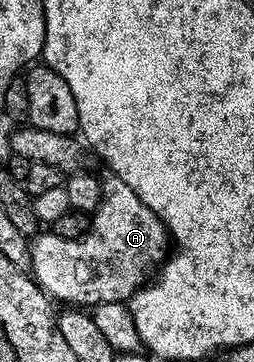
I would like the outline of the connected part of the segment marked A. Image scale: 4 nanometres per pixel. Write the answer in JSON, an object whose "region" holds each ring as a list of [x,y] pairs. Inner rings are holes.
{"region":[[[108,177],[100,179],[103,192],[101,202],[92,212],[89,231],[82,238],[63,240],[52,232],[41,232],[31,242],[33,252],[31,274],[37,285],[49,295],[50,299],[58,303],[70,302],[67,304],[73,308],[94,308],[108,302],[128,303],[133,293],[146,285],[155,268],[166,261],[171,250],[171,235],[164,220],[155,216],[155,212],[151,212],[151,208],[147,208],[147,204],[143,204],[143,200],[139,200],[139,196],[135,196],[133,189],[123,184],[121,178]]]}

